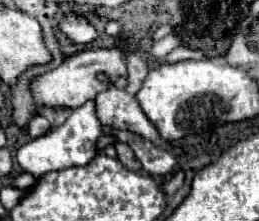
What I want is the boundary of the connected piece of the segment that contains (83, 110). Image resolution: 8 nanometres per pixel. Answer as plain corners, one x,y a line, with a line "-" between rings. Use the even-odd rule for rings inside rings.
86,101
84,105
80,105
72,111
72,115
66,119
64,125
54,127
46,135
22,145
16,153
16,159
18,159
20,167
34,177
42,177
48,171
60,171
60,169
68,169
68,167
88,165
88,161
92,161
92,157
98,155
96,143
98,143
100,135
102,135
102,123
96,117
96,105
94,105
94,101

